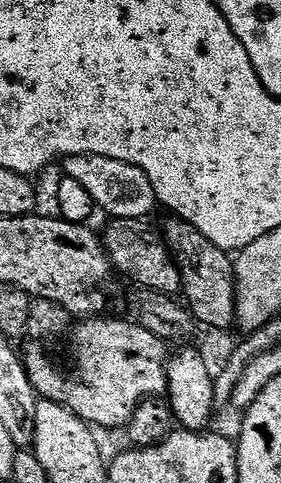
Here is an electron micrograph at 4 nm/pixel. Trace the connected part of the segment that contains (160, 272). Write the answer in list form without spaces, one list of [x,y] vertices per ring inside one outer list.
[[[112,218],[103,229],[105,251],[112,268],[136,281],[140,288],[157,290],[163,294],[178,294],[181,290],[181,272],[165,242],[164,234],[148,220]]]

